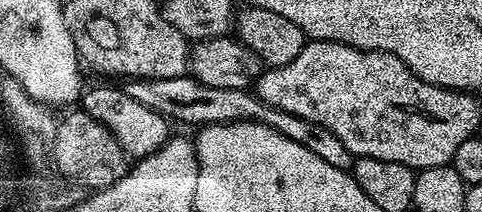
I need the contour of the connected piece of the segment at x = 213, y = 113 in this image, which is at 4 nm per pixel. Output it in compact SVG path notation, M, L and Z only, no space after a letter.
M190 74L164 80L128 79L122 85L122 89L125 94L129 94L129 98L141 102L141 106L149 106L149 110L161 113L171 122L180 120L183 124L202 126L232 124L238 120L256 120L258 124L267 124L285 138L293 138L301 146L313 150L313 154L317 154L317 158L321 158L324 162L329 162L329 166L350 169L353 164L350 150L345 146L345 142L341 142L341 138L337 138L337 134L305 118L297 118L288 112L270 108L247 90L217 90L217 86L205 86Z

